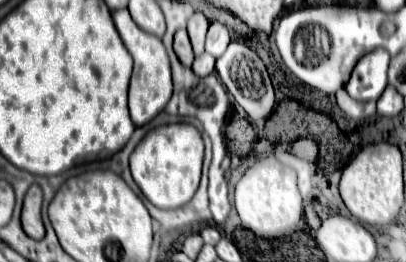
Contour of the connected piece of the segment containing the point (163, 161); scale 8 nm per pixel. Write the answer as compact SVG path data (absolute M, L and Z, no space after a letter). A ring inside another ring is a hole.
M187 123L161 125L151 129L131 153L131 175L143 195L159 209L177 209L191 201L199 187L203 165L203 137Z

